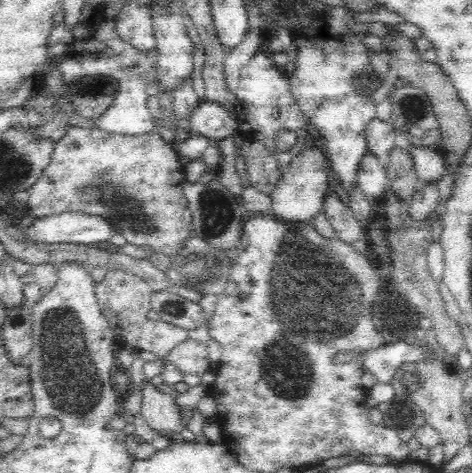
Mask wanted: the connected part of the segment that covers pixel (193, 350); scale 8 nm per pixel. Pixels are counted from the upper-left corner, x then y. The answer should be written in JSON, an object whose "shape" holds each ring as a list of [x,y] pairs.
{"shape":[[[190,337],[175,346],[165,359],[183,375],[193,374],[201,379],[201,376],[210,370],[211,361],[207,357],[206,344]]]}

